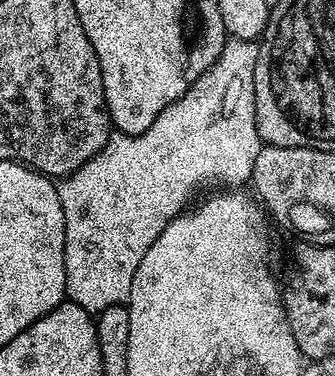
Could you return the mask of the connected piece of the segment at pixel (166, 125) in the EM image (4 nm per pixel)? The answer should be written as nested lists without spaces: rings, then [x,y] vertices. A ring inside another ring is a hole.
[[[228,38],[220,53],[220,59],[178,101],[167,106],[156,117],[154,124],[150,124],[150,128],[146,128],[146,132],[141,134],[113,133],[109,137],[108,143],[94,157],[86,160],[86,164],[82,164],[82,168],[78,168],[59,183],[58,189],[62,200],[62,216],[64,217],[64,267],[66,268],[67,301],[78,304],[87,314],[93,316],[111,306],[125,305],[130,296],[134,272],[138,272],[138,264],[142,264],[142,256],[146,256],[150,244],[154,244],[154,240],[158,240],[158,236],[162,236],[166,224],[171,222],[173,218],[177,218],[185,207],[193,201],[193,199],[191,200],[192,193],[203,182],[208,182],[211,178],[221,178],[222,181],[229,182],[232,185],[229,187],[232,188],[243,187],[240,186],[243,182],[244,185],[251,183],[254,160],[258,160],[258,152],[262,145],[260,133],[256,127],[256,105],[254,104],[254,68],[258,64],[259,55],[260,47],[256,42]]]

